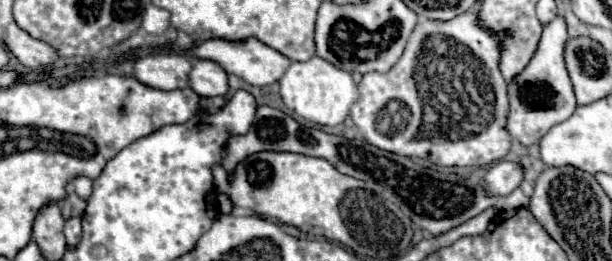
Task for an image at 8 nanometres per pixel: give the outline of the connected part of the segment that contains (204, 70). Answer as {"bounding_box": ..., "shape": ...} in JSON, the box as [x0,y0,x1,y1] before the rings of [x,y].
{"bounding_box":[190,61,230,97],"shape":[[[196,61],[190,73],[190,87],[200,97],[218,97],[230,91],[228,73],[214,61]]]}

